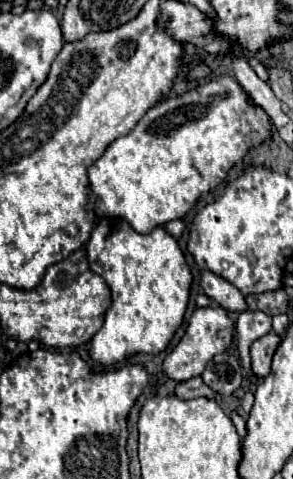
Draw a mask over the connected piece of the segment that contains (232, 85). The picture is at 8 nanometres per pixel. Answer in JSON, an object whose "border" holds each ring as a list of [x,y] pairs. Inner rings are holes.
{"border":[[[226,73],[214,75],[208,83],[152,107],[128,135],[118,137],[88,169],[92,191],[98,195],[96,215],[98,219],[120,217],[138,233],[150,233],[158,225],[182,219],[202,195],[216,189],[226,179],[228,171],[240,163],[250,149],[270,139],[272,125],[266,111],[250,103],[250,95],[236,79]]]}

